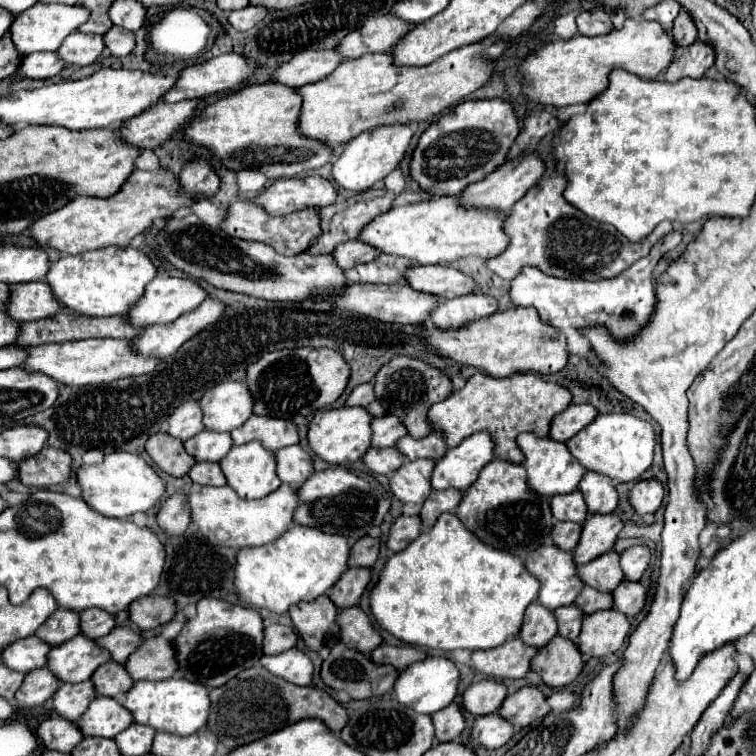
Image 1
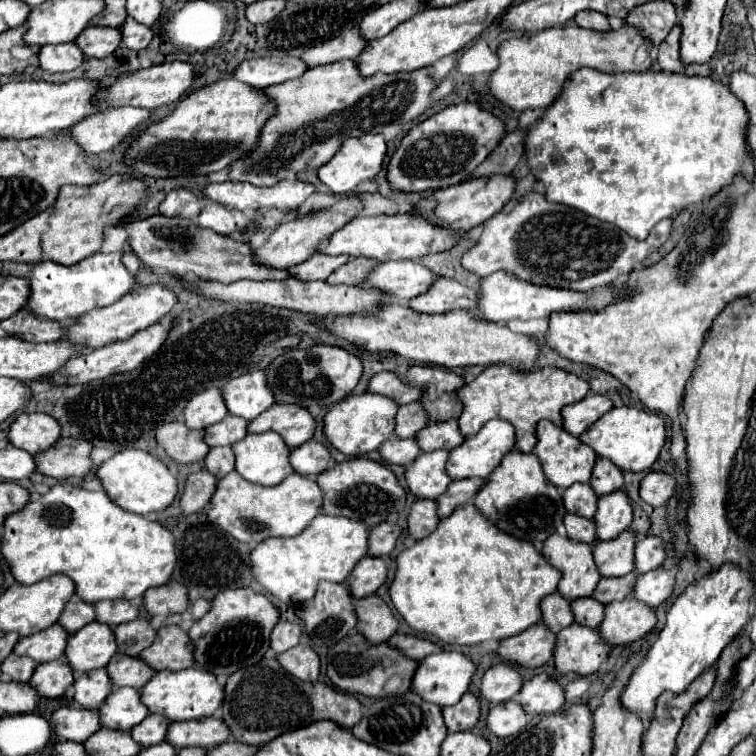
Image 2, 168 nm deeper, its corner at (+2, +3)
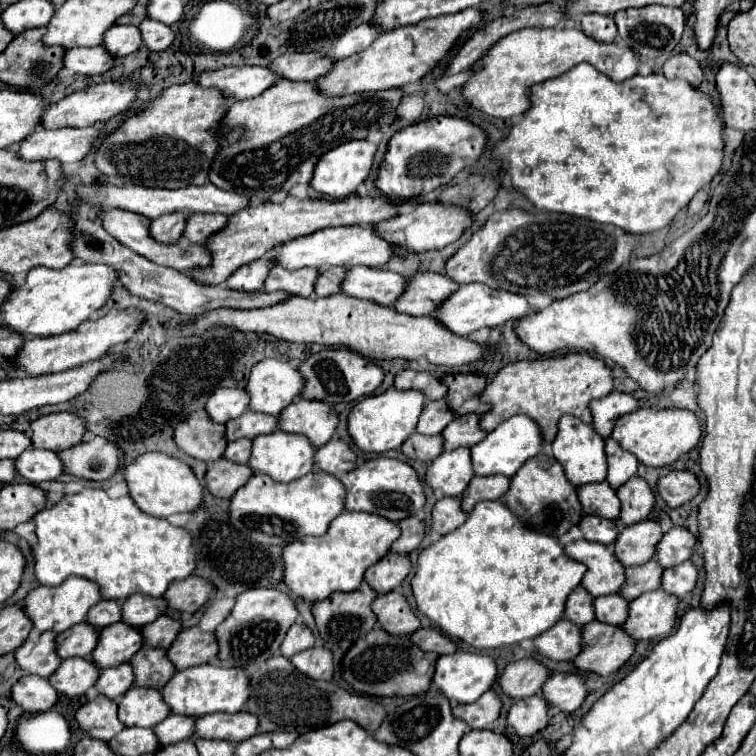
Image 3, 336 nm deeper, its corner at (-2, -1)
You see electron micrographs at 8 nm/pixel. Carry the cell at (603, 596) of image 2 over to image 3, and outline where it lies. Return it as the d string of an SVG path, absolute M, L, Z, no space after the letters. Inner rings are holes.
M650 560L650 562L646 562L646 564L628 568L626 574L628 574L628 580L626 580L626 584L622 586L620 594L622 594L626 600L634 600L634 598L638 598L638 596L644 594L644 592L650 592L650 590L660 588L664 568L662 568L656 560Z

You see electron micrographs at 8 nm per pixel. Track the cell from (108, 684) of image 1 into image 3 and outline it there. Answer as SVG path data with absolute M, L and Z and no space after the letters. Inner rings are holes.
M142 648L130 660L130 664L134 666L138 686L164 688L166 682L176 672L176 668L172 666L172 662L166 656L166 650L158 650L158 648Z

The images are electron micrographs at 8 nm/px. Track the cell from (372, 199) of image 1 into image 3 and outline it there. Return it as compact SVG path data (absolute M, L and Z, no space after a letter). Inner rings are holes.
M260 258L260 260L254 260L242 268L238 268L228 280L226 280L226 286L232 288L232 290L242 290L242 292L256 292L256 290L262 290L262 284L270 272L274 264L270 262L270 258Z

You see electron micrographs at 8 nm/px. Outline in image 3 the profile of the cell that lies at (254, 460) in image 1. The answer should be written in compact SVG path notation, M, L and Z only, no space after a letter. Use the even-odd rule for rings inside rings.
M276 430L254 438L250 466L276 482L292 482L314 470L316 448L302 434Z

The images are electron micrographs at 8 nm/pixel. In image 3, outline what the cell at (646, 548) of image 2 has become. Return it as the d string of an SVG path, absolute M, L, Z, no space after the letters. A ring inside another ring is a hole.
M674 526L674 528L670 528L670 530L662 536L654 558L656 558L664 568L682 564L684 560L688 560L688 558L692 556L696 542L698 542L698 538L696 538L688 528Z

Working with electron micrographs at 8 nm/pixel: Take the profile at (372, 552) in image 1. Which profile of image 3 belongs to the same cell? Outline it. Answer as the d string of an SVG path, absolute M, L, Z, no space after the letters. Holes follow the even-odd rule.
M410 516L410 518L400 520L400 528L402 528L402 536L392 544L392 552L408 554L420 546L424 538L424 522Z

